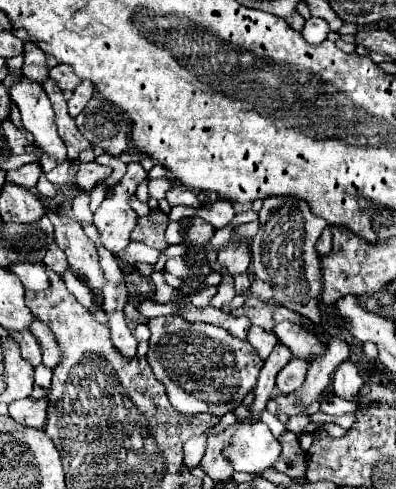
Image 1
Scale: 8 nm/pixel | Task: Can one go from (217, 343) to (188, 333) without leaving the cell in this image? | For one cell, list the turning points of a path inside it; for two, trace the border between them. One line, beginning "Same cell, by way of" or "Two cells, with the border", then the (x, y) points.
Same cell, by way of (191, 335)

